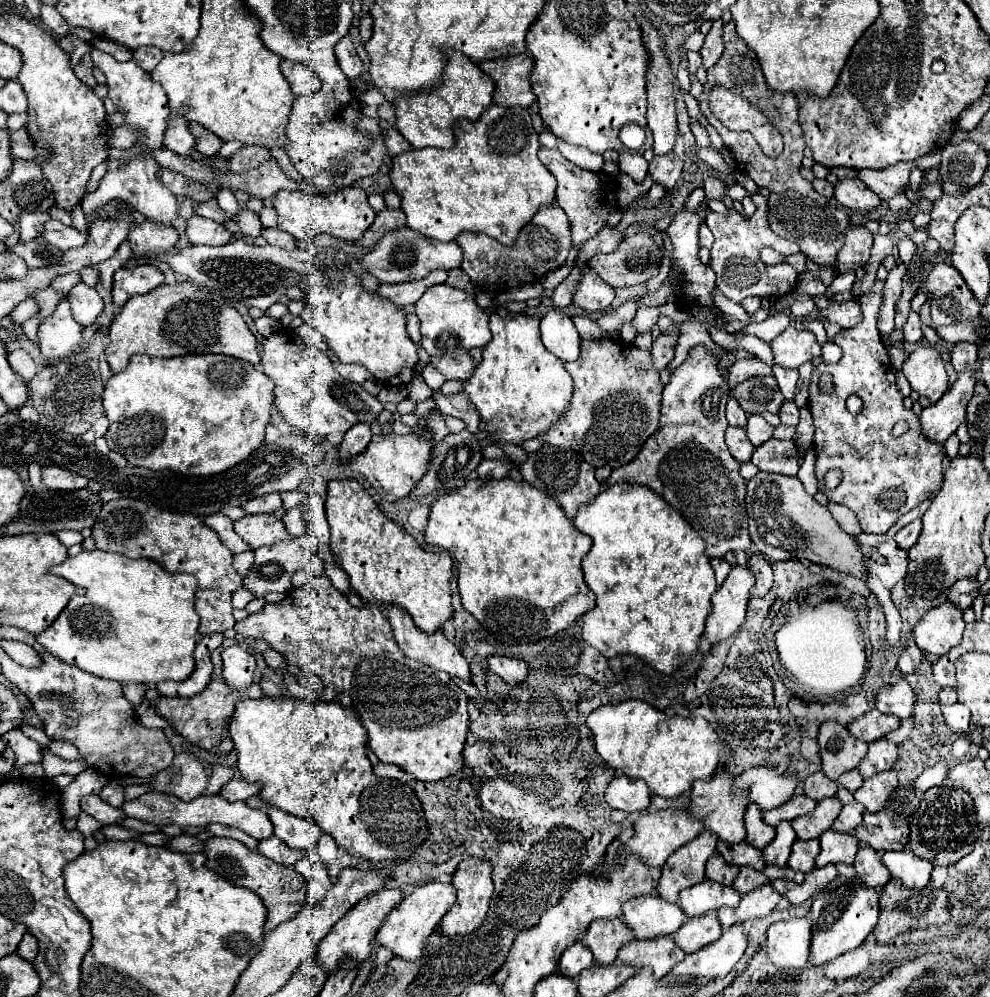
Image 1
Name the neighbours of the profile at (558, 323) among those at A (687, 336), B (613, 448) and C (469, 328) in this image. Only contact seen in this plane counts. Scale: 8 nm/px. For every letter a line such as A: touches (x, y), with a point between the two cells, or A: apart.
A: apart
B: touches (579, 353)
C: apart

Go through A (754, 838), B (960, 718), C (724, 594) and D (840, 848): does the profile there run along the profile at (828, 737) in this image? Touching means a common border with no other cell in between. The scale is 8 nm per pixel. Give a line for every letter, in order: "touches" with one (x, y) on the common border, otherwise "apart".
A: apart
B: apart
C: apart
D: apart

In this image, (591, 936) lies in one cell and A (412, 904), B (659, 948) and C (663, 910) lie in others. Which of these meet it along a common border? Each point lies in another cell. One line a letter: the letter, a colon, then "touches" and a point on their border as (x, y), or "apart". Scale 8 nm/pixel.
A: apart
B: touches (620, 947)
C: touches (627, 927)

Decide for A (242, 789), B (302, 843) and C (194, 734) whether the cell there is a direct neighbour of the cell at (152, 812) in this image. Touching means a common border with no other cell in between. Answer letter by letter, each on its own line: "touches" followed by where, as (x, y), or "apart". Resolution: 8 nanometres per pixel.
A: touches (229, 801)
B: touches (270, 820)
C: apart

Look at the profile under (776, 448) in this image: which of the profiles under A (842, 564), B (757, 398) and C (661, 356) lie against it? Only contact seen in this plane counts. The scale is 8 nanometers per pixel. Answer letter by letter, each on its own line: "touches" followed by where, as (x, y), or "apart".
A: touches (777, 473)
B: apart
C: apart

